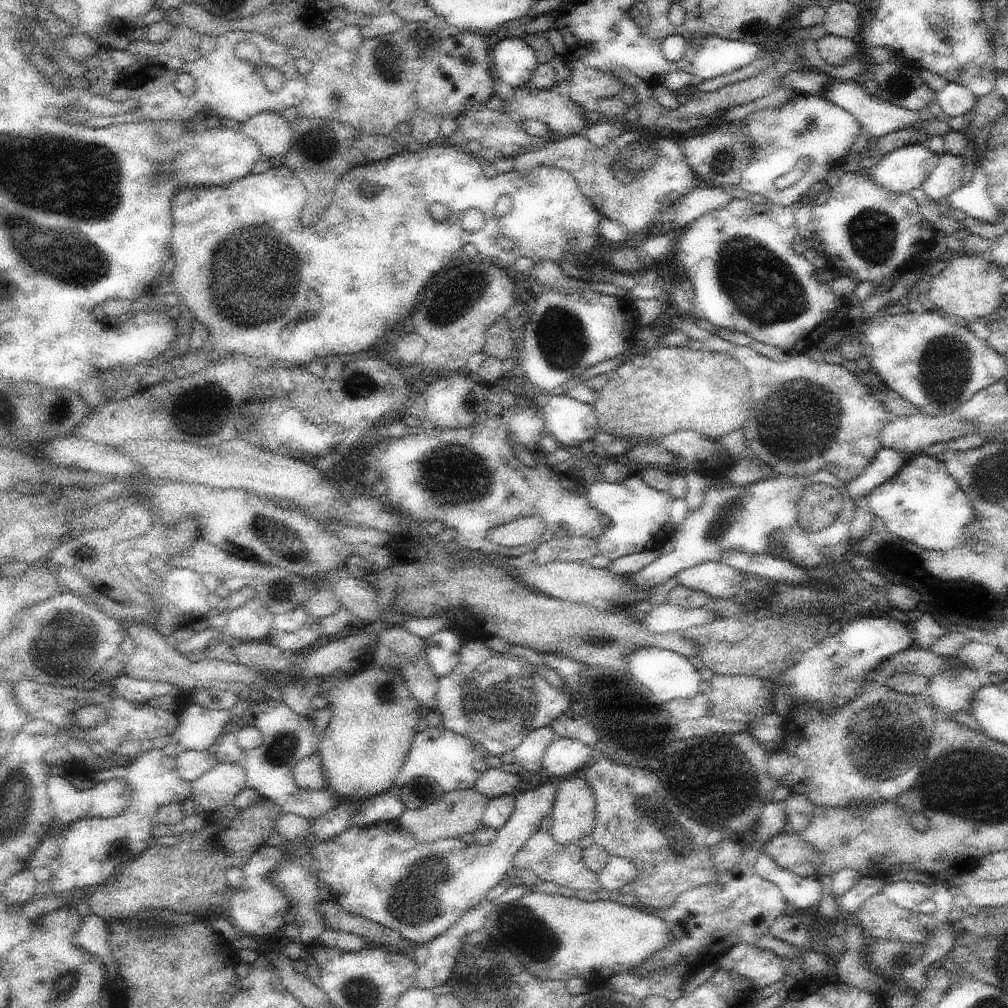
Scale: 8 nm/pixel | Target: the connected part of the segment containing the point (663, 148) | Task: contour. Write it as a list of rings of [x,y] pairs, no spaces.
[[[626,129],[616,140],[603,147],[594,146],[583,134],[564,140],[549,139],[532,152],[517,156],[513,162],[512,170],[527,178],[536,166],[552,165],[570,172],[582,194],[592,201],[603,218],[626,226],[630,235],[636,232],[649,234],[659,222],[662,212],[673,208],[677,200],[699,183],[695,172],[688,166],[682,145],[674,138],[666,138],[647,129]]]

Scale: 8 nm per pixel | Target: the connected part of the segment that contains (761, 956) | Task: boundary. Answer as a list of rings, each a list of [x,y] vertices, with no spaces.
[[[744,943],[738,944],[738,946],[725,952],[719,963],[720,968],[724,970],[735,970],[738,974],[744,976],[744,978],[751,980],[757,988],[772,986],[772,984],[776,984],[776,982],[782,980],[786,975],[787,961],[777,956],[774,951],[760,948],[758,944],[752,946]]]

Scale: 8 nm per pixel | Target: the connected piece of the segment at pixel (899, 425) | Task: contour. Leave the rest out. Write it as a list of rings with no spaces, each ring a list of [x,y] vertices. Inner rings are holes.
[[[924,414],[900,415],[880,431],[882,447],[898,450],[907,457],[921,455],[933,444],[947,442],[962,437],[966,432],[966,420],[960,420],[956,414],[952,420],[942,422],[938,418]],[[942,428],[942,430],[940,430]]]

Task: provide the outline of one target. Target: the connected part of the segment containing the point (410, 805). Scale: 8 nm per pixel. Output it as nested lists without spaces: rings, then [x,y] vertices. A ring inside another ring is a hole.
[[[416,776],[402,788],[402,802],[407,809],[424,808],[444,796],[444,789],[433,778]]]

